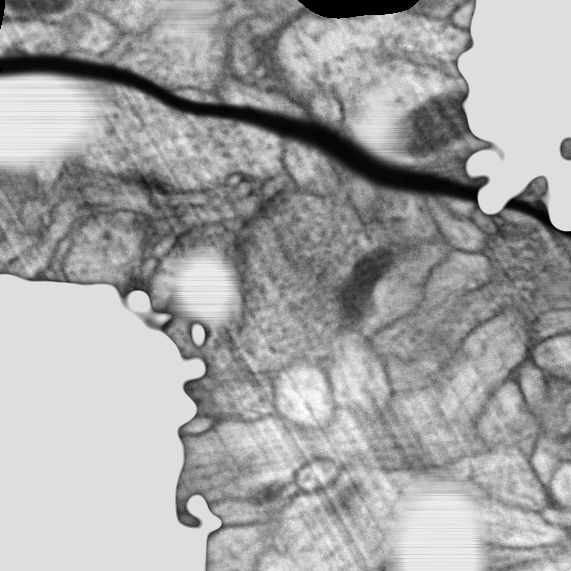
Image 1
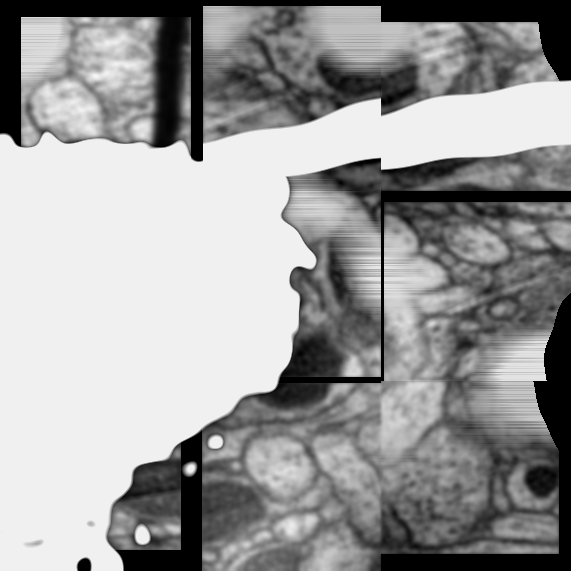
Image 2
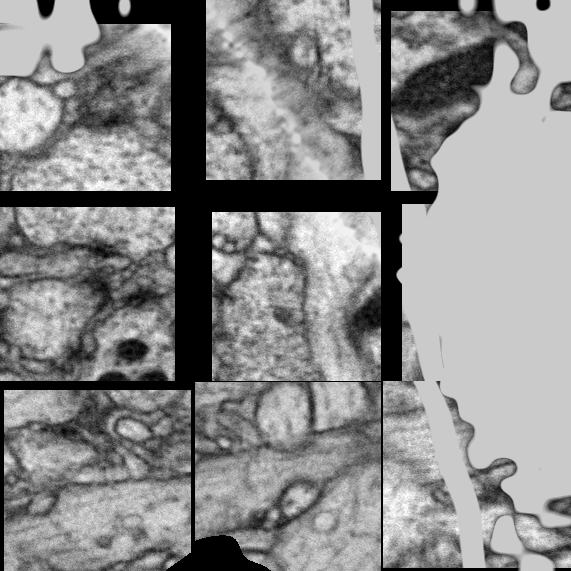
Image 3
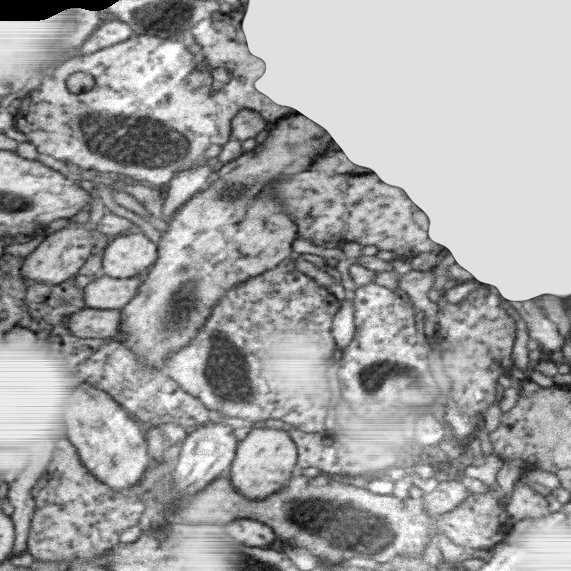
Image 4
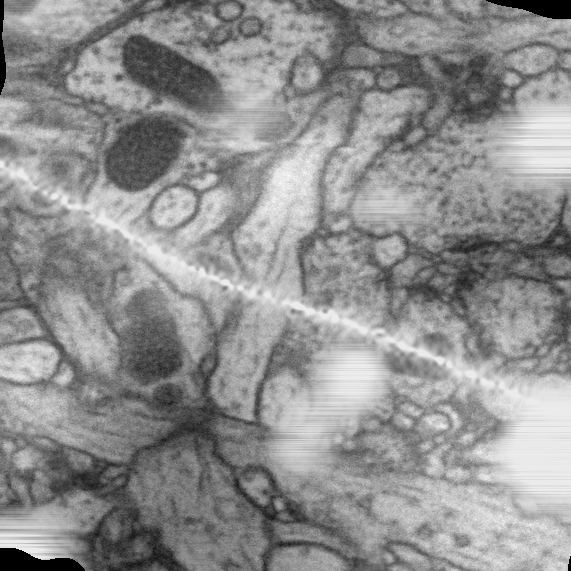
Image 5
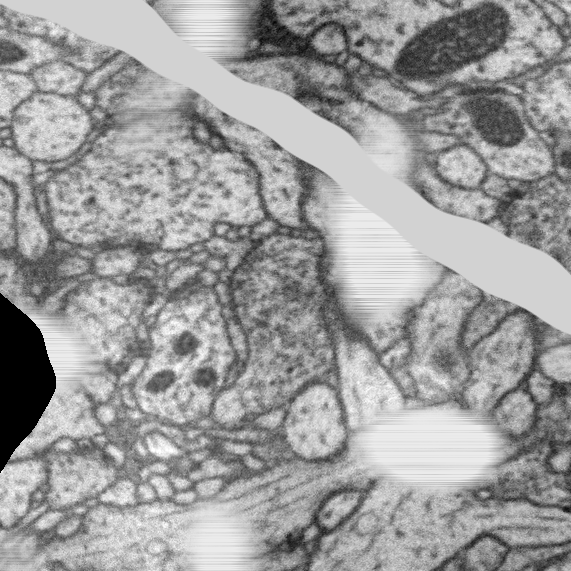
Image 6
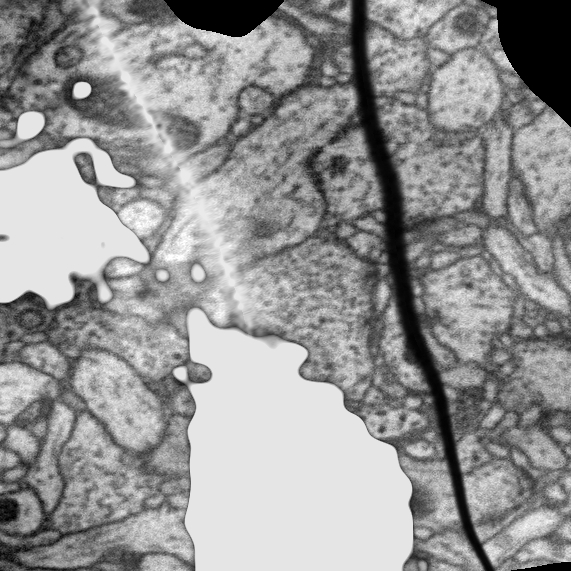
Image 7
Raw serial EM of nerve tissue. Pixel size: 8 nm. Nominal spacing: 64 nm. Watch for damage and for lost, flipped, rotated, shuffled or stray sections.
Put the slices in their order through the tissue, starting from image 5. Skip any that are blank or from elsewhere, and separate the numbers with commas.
5, 3, 6, 1, 7, 4, 2

